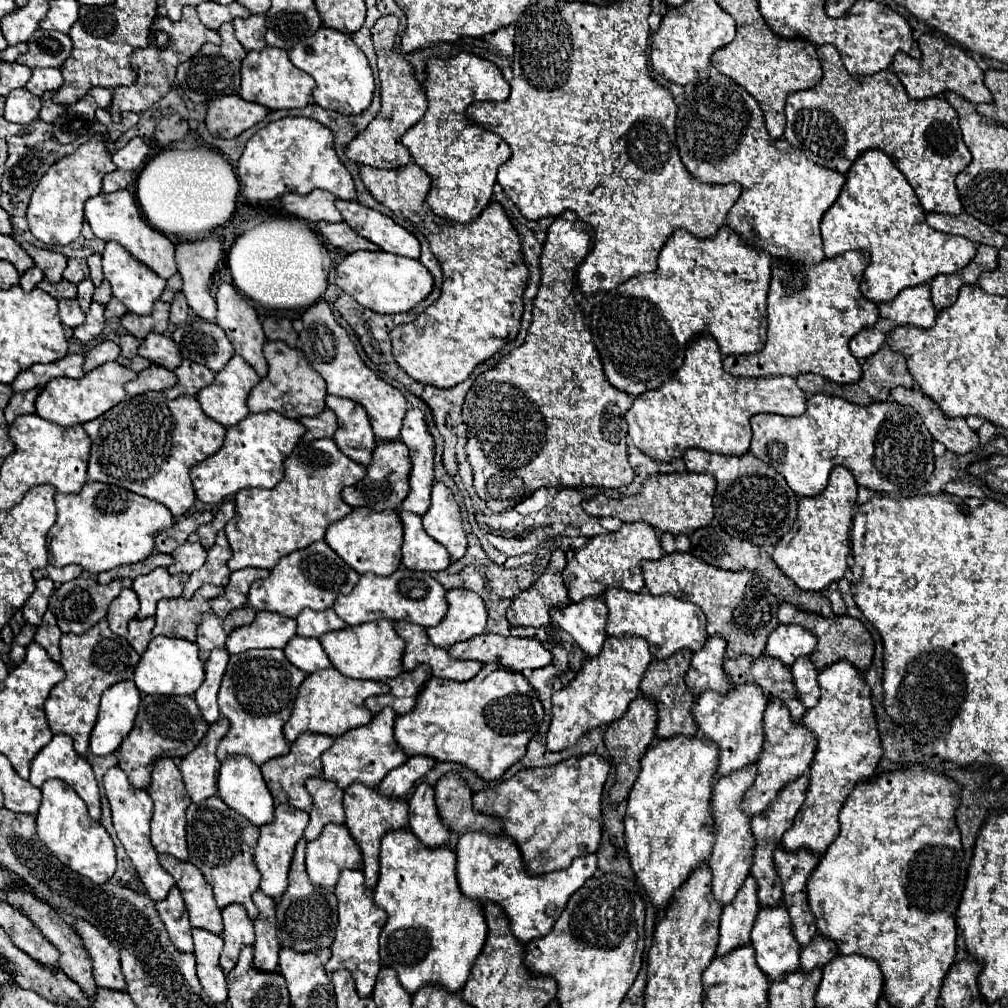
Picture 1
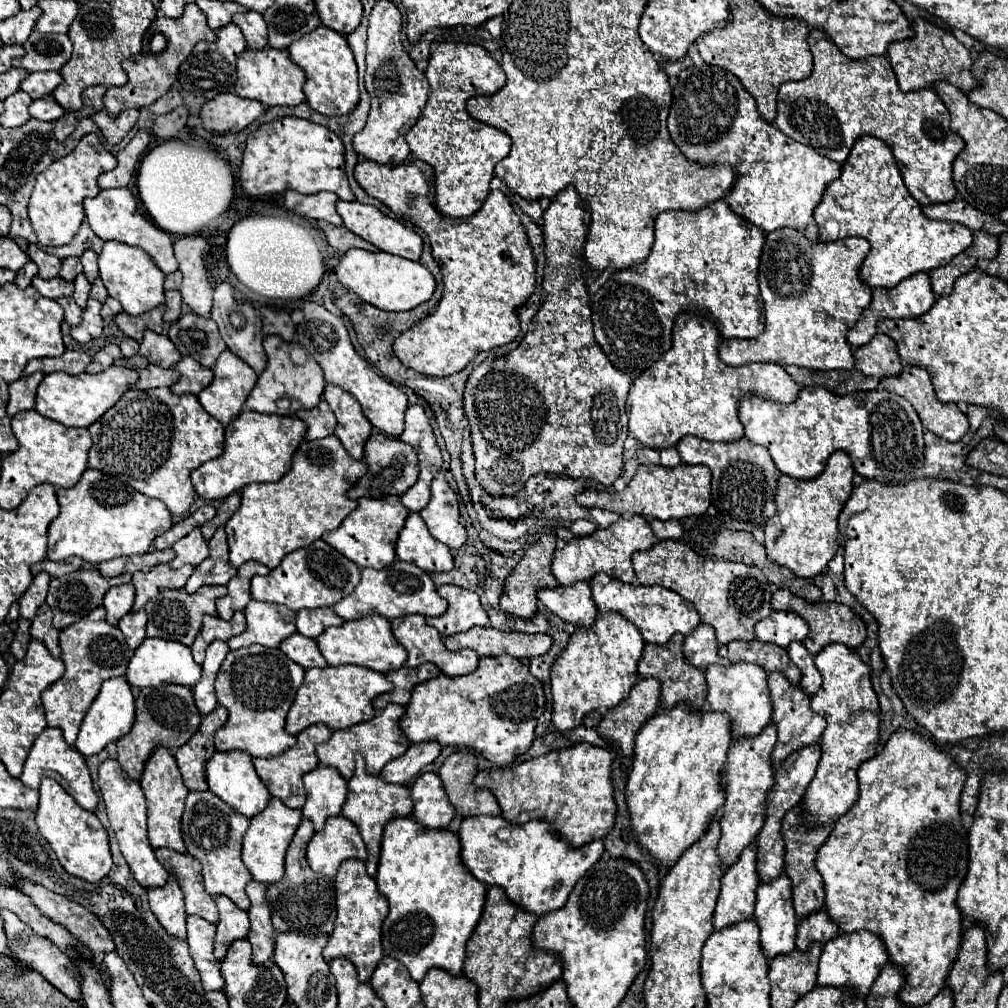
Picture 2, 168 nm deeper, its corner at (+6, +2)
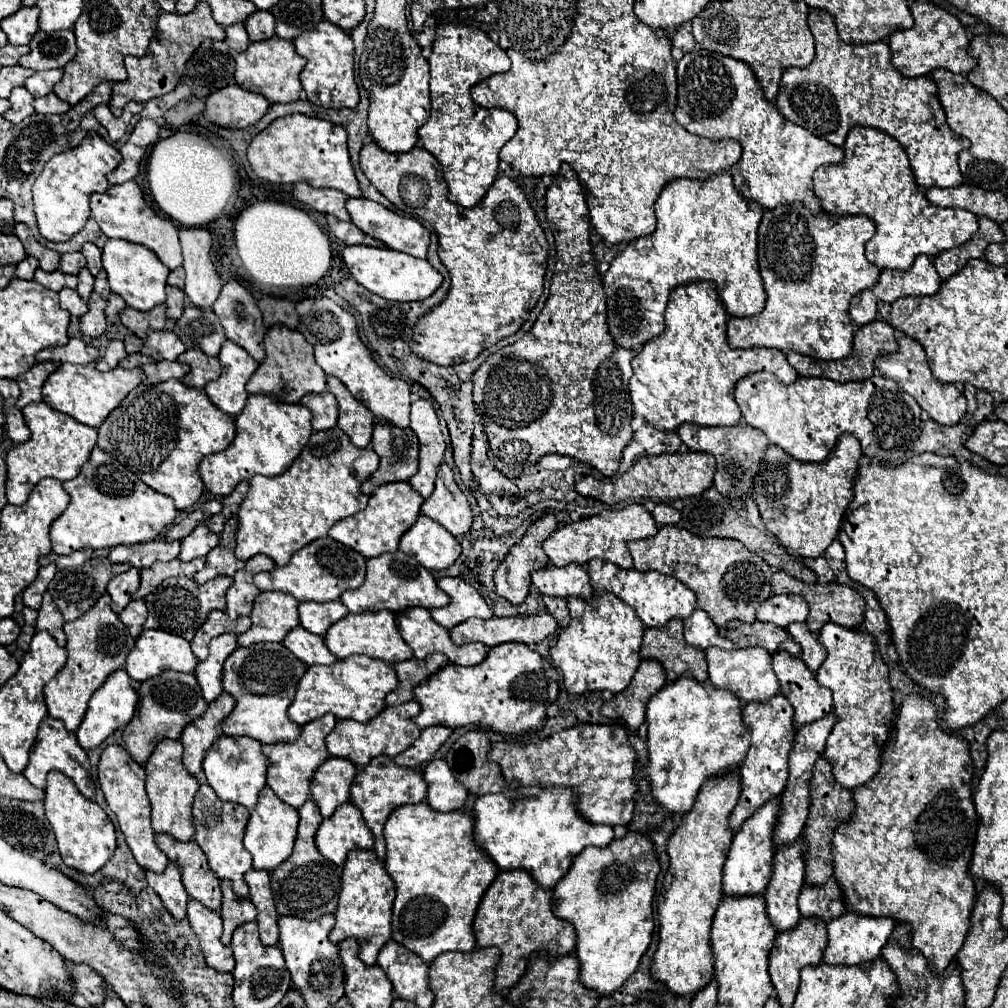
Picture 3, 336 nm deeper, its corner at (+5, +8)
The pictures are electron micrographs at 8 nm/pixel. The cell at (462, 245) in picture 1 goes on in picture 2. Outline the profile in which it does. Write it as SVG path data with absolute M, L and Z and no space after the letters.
M408 158L404 164L398 164L398 166L360 160L356 164L354 178L364 188L366 194L380 200L398 218L412 222L414 226L422 228L428 234L430 246L432 246L432 256L440 264L440 270L444 276L442 300L438 302L438 306L432 314L422 318L416 326L408 328L404 334L400 334L400 338L396 338L396 342L392 346L396 358L406 368L416 370L418 374L446 378L446 376L460 372L476 354L490 350L494 346L504 346L504 344L512 342L520 332L520 320L518 320L516 310L534 292L536 266L534 266L532 248L526 238L526 230L520 224L520 218L514 214L506 196L500 190L494 190L488 194L484 206L476 214L472 214L468 218L448 218L448 216L442 216L430 202L426 192L430 192L432 184L434 184L434 170L428 164L420 162L418 158Z

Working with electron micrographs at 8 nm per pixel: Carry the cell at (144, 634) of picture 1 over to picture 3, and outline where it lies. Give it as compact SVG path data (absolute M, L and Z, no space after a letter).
M131 600L125 606L125 610L119 614L119 618L129 628L131 636L137 638L141 634L141 630L143 630L143 622L147 618L147 606L145 606L145 602L143 600Z

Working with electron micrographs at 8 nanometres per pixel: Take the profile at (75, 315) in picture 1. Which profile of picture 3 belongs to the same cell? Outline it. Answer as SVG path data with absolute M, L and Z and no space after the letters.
M65 288L65 290L59 292L59 296L61 296L61 308L67 310L67 312L71 312L73 316L81 318L87 312L87 304L81 300L81 296L75 290Z

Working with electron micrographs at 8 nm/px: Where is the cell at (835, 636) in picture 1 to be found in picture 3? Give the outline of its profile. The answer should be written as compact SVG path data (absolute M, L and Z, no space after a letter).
M775 572L773 578L771 578L771 588L773 588L773 594L799 594L807 600L809 604L809 616L807 616L807 624L809 624L809 630L811 632L819 632L823 628L823 624L827 622L835 622L835 624L841 624L845 628L859 628L859 624L863 622L863 614L865 614L865 600L863 596L849 588L849 586L843 586L839 582L833 582L833 584L805 584L797 578L791 578L789 574L785 572Z

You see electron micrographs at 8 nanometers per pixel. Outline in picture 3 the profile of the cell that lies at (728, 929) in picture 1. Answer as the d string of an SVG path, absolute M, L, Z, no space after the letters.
M777 798L769 800L763 808L755 810L743 826L737 830L731 850L725 860L725 870L723 870L723 890L727 896L745 896L745 894L761 894L765 892L765 884L769 882L769 876L773 874L773 868L769 860L773 860L773 820L777 816Z

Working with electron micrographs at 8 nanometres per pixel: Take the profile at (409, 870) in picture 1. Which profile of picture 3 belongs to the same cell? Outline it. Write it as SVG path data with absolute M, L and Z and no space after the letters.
M427 802L399 806L391 812L385 824L387 860L385 868L395 880L397 898L393 904L393 940L419 954L427 964L443 952L471 952L475 950L473 918L477 906L499 874L497 864L473 844L473 816L465 812L437 812Z

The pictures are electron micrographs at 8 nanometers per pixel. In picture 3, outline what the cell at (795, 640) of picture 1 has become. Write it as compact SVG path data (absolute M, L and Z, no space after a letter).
M771 594L757 610L757 620L773 622L781 628L787 628L791 622L805 622L807 620L807 604L801 596L787 596L787 594Z

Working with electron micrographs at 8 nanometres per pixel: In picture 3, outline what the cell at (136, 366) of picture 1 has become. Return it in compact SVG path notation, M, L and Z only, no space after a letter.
M129 354L127 358L121 360L119 366L123 366L123 368L135 368L135 366L143 366L147 362L153 362L153 360L149 356L143 356L143 354Z

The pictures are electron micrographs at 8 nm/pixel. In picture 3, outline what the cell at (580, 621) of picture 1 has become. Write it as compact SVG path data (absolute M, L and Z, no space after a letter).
M567 564L567 566L547 566L543 570L531 572L531 582L537 586L541 594L547 596L579 596L589 600L593 596L593 588L589 584L587 570L581 564Z

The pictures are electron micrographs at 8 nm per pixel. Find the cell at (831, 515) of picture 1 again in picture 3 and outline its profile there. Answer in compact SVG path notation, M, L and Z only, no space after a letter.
M841 434L839 442L823 462L799 462L775 444L765 450L761 472L753 482L753 500L759 506L767 530L787 550L817 558L837 538L841 518L853 500L853 480L859 468L861 446L853 434Z

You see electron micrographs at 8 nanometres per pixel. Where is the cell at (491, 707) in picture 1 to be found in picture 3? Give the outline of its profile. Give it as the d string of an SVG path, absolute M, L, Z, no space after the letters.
M513 642L513 644L493 646L487 658L477 666L469 666L469 668L455 666L455 664L443 666L433 676L429 676L429 680L421 682L413 692L415 692L415 700L421 704L419 716L415 716L415 724L419 728L429 728L437 724L449 728L477 724L477 726L489 726L501 734L525 734L525 732L539 730L545 724L547 706L553 704L559 696L559 672L527 644Z

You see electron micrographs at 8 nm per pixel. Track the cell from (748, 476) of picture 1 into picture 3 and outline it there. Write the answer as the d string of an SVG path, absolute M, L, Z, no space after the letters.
M681 424L681 428L677 428L677 434L689 446L689 450L703 450L715 456L717 460L715 486L723 496L729 496L729 498L751 496L753 476L759 472L759 466L765 456L765 448L769 444L767 436L761 430L749 428L747 424L715 426L715 428L701 428L697 424Z

